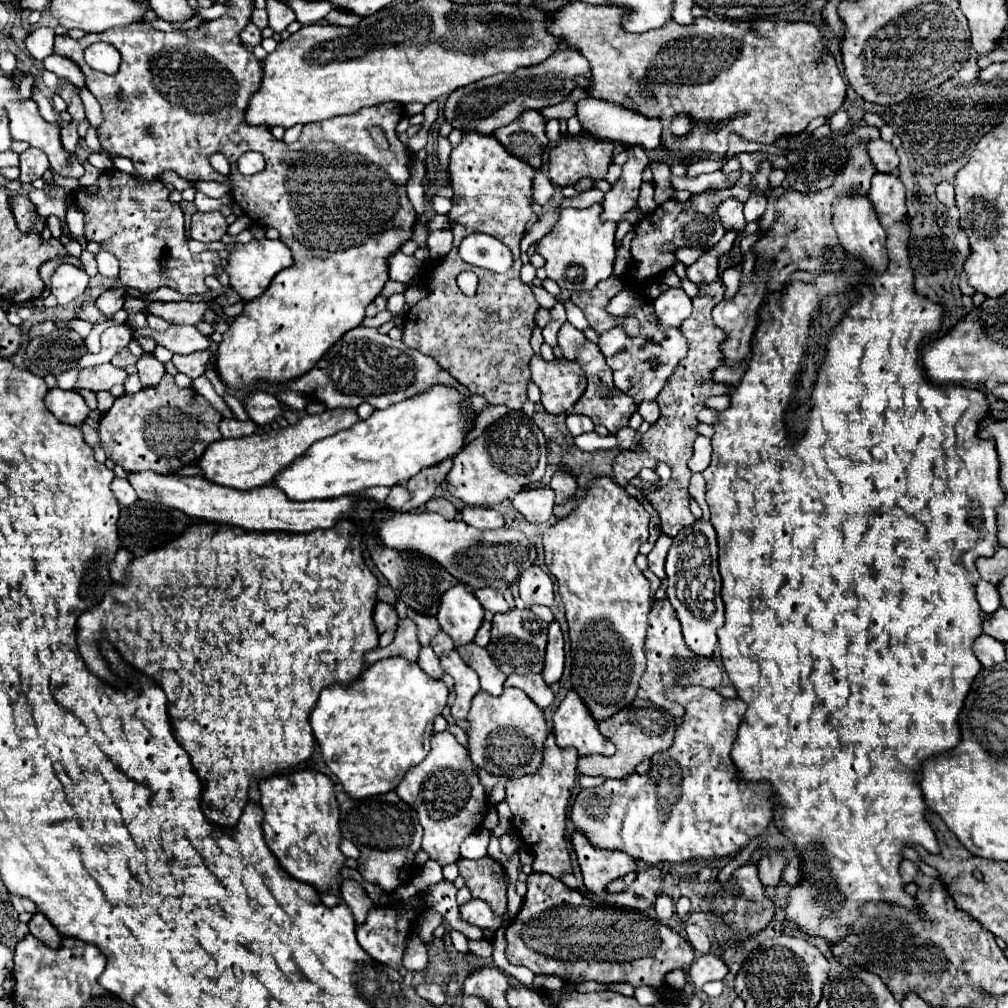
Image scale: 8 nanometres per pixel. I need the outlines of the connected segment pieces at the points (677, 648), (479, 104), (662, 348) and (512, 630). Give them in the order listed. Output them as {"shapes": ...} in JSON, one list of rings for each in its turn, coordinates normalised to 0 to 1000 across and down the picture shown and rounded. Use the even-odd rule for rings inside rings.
{"shapes":[[[[650,595],[646,609],[644,609],[644,625],[642,625],[642,635],[640,635],[640,651],[642,651],[642,665],[636,673],[636,683],[642,687],[642,692],[650,698],[666,706],[668,710],[678,710],[678,700],[664,694],[662,685],[664,681],[699,681],[699,683],[713,683],[715,679],[715,663],[711,661],[709,653],[695,653],[688,647],[684,647],[684,641],[680,641],[678,629],[676,629],[676,619],[672,617],[672,609],[666,601],[666,597],[660,595]]],[[[564,48],[553,50],[553,54],[545,56],[541,62],[525,67],[511,69],[509,73],[491,73],[485,77],[479,77],[475,81],[469,81],[465,85],[459,85],[457,89],[451,89],[445,93],[441,101],[441,119],[457,129],[459,133],[463,131],[473,131],[477,135],[487,135],[493,127],[503,125],[509,121],[517,111],[521,109],[537,109],[543,105],[551,105],[563,97],[570,89],[570,75],[584,75],[584,62],[572,52]],[[469,89],[475,89],[475,93],[469,97]]],[[[640,298],[636,306],[626,308],[624,313],[630,313],[636,319],[636,327],[630,335],[620,333],[618,327],[606,325],[594,333],[594,345],[602,357],[602,361],[608,367],[610,385],[626,393],[632,401],[638,397],[650,397],[664,373],[668,371],[668,365],[680,355],[682,351],[682,339],[676,327],[656,327],[648,317],[648,306],[646,300]]],[[[509,603],[507,607],[493,609],[489,613],[487,623],[487,637],[483,641],[485,651],[491,655],[497,667],[503,671],[513,669],[525,669],[525,667],[537,667],[539,655],[541,655],[541,639],[543,639],[543,617],[539,617],[535,611],[529,609],[525,603]]]]}

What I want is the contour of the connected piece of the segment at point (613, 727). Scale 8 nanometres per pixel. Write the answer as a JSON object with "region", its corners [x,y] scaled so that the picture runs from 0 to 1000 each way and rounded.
{"region":[[[630,692],[624,702],[612,706],[608,712],[602,712],[598,716],[594,716],[594,726],[610,738],[612,746],[606,752],[592,750],[592,748],[574,752],[572,764],[580,770],[598,770],[598,772],[618,774],[618,772],[622,772],[624,768],[630,766],[630,760],[634,756],[644,754],[648,748],[658,746],[666,740],[668,728],[670,728],[670,716],[664,708],[660,708],[658,704],[646,700],[646,696]]]}

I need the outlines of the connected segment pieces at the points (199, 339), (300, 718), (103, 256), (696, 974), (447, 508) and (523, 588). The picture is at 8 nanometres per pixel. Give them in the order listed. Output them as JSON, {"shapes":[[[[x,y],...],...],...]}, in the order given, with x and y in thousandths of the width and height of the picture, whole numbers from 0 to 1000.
{"shapes":[[[[170,323],[164,329],[152,329],[152,327],[138,327],[144,333],[150,333],[154,339],[170,347],[172,351],[188,351],[191,347],[201,347],[207,345],[209,337],[207,333],[199,331],[195,323]]],[[[344,514],[326,526],[311,526],[307,530],[263,530],[263,528],[255,530],[255,528],[235,526],[233,522],[223,522],[215,518],[195,518],[188,522],[188,526],[180,530],[180,534],[174,534],[162,544],[150,546],[140,554],[132,554],[126,563],[126,575],[122,579],[114,579],[96,601],[92,601],[90,605],[78,611],[76,615],[78,647],[86,663],[96,673],[110,679],[112,683],[122,683],[124,677],[110,667],[104,651],[100,649],[100,637],[108,637],[114,641],[114,645],[130,663],[148,671],[156,681],[162,683],[162,687],[166,688],[166,706],[168,706],[172,728],[176,736],[186,744],[189,758],[201,776],[199,804],[207,815],[227,821],[235,817],[241,806],[241,800],[245,798],[245,784],[251,774],[269,772],[275,766],[291,762],[293,758],[299,758],[305,752],[309,752],[313,744],[313,730],[309,726],[307,708],[311,706],[314,698],[316,687],[322,681],[330,681],[330,679],[344,681],[354,677],[362,661],[362,649],[376,641],[374,639],[376,631],[368,615],[370,601],[374,597],[374,591],[372,591],[374,583],[376,583],[376,577],[360,556],[358,528]]],[[[100,246],[96,252],[96,264],[98,264],[98,272],[102,272],[106,276],[116,276],[116,272],[118,272],[116,256],[108,250],[104,250],[104,246]]],[[[699,946],[699,948],[689,950],[689,954],[684,958],[682,970],[689,978],[689,982],[695,982],[697,976],[701,976],[705,972],[717,972],[721,964],[723,964],[721,958],[711,948]]],[[[428,494],[428,496],[420,502],[420,506],[424,506],[424,508],[434,508],[434,510],[438,510],[438,512],[443,514],[443,516],[449,516],[451,510],[453,510],[451,502],[449,502],[443,494]]],[[[525,562],[513,575],[515,579],[515,589],[517,595],[523,601],[539,599],[547,601],[549,599],[549,575],[543,567],[539,567],[535,562]]]]}

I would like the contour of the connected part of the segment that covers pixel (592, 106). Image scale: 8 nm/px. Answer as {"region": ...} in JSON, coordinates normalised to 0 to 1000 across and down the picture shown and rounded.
{"region":[[[578,97],[572,101],[572,117],[578,125],[578,131],[584,133],[586,137],[596,137],[598,141],[608,141],[608,143],[618,143],[618,145],[636,145],[640,149],[650,149],[656,145],[656,131],[658,125],[652,117],[640,117],[632,111],[626,111],[614,103],[604,103],[604,101],[594,101],[590,97]]]}

